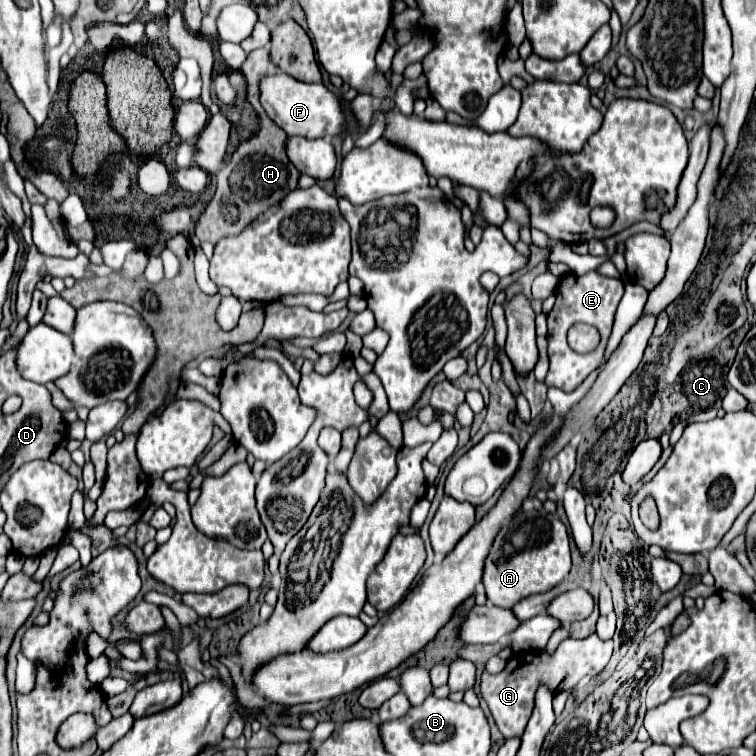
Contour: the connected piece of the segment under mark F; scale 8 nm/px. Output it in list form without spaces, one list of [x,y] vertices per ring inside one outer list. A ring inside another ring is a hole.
[[[267,73],[259,81],[259,101],[265,113],[287,135],[301,135],[307,139],[335,137],[345,129],[345,113],[341,101],[323,83],[303,83],[285,73]]]

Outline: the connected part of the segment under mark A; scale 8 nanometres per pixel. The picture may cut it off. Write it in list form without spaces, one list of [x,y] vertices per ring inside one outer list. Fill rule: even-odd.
[[[519,509],[515,517],[505,521],[499,529],[489,555],[485,559],[483,585],[487,591],[487,601],[497,607],[511,609],[521,599],[547,593],[557,587],[571,569],[569,555],[569,533],[557,515],[545,509]]]

